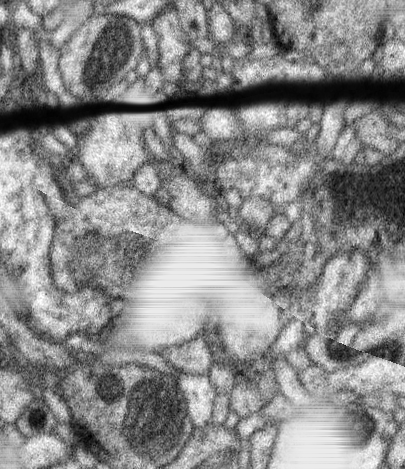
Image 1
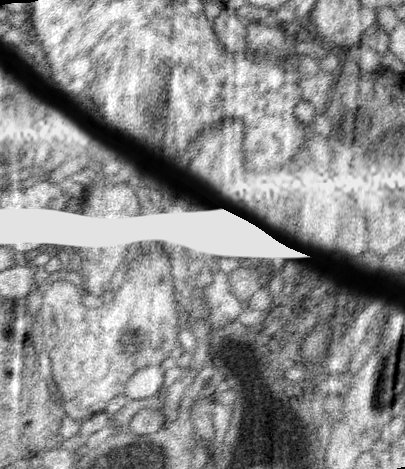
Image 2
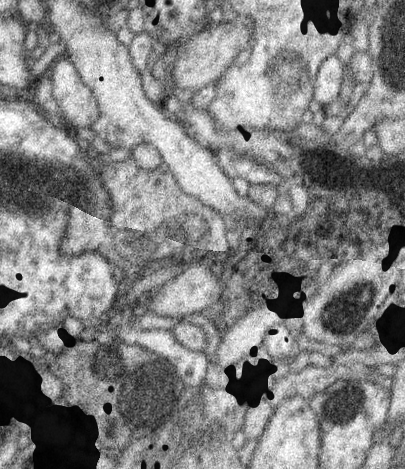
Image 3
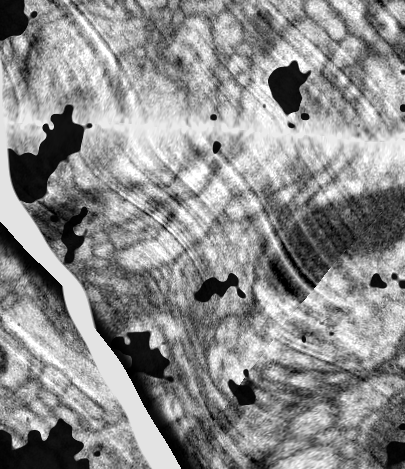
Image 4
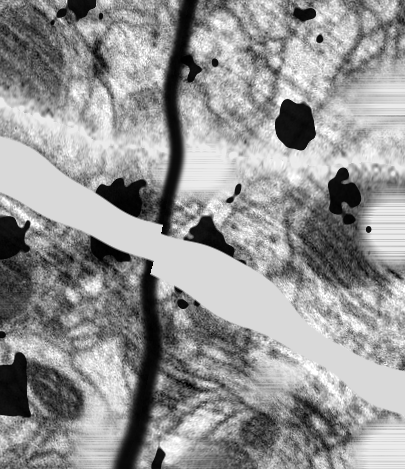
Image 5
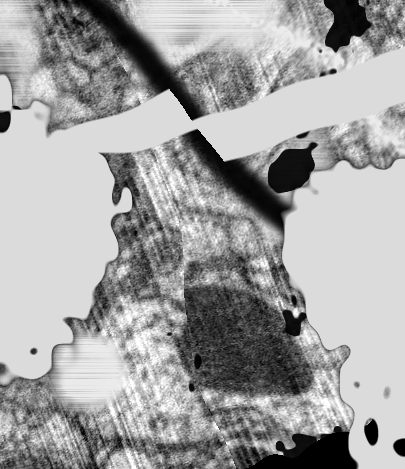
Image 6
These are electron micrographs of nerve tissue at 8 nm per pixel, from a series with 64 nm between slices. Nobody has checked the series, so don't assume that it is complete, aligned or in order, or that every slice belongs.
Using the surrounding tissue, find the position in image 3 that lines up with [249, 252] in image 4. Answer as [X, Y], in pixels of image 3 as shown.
[128, 198]

